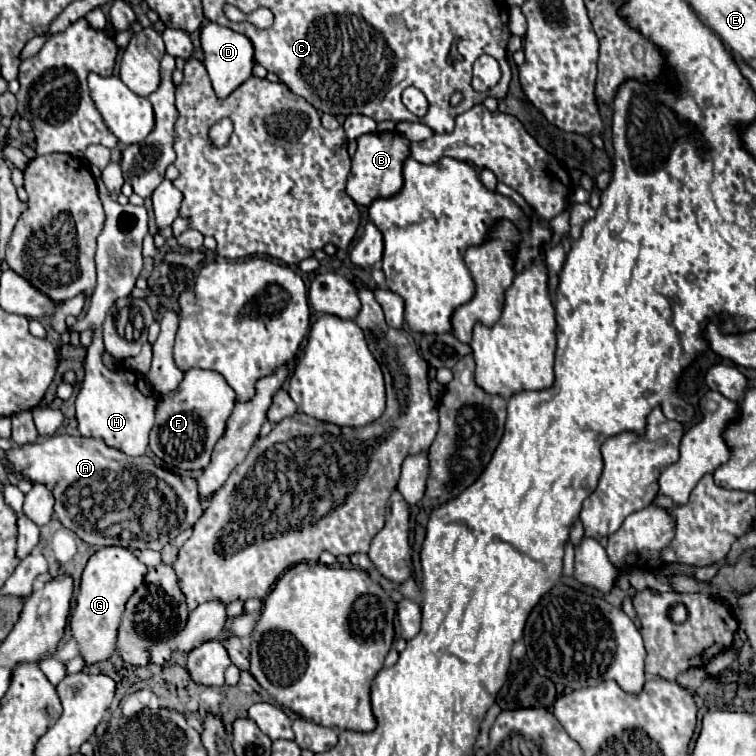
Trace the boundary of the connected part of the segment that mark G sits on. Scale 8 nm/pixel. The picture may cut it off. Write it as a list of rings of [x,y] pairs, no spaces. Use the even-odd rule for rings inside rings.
[[[108,546],[94,552],[84,568],[80,592],[76,598],[76,608],[70,618],[70,628],[74,634],[74,640],[80,646],[80,654],[86,662],[86,666],[92,666],[96,662],[104,662],[112,656],[116,638],[118,638],[118,626],[124,612],[124,604],[134,594],[138,584],[142,582],[146,574],[146,566],[128,550],[122,546]]]

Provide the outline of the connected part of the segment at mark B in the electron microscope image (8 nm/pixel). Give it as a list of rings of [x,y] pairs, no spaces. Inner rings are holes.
[[[372,132],[360,136],[346,184],[348,196],[362,206],[370,206],[376,198],[394,196],[402,188],[402,162],[408,156],[408,140],[398,132]]]

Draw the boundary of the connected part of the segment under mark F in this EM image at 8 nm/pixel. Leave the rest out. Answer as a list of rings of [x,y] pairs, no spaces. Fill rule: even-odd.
[[[188,368],[180,386],[158,398],[156,418],[150,432],[150,450],[176,470],[204,470],[212,456],[212,448],[220,436],[224,436],[234,402],[236,392],[232,392],[224,376],[212,370]]]

